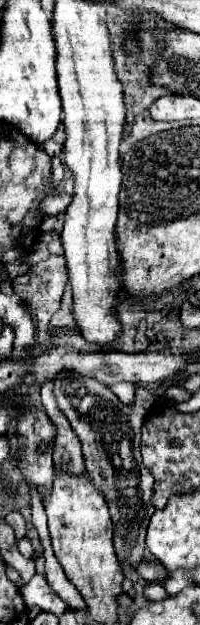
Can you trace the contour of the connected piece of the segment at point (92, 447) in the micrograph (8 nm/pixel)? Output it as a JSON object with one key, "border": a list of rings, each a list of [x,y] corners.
{"border":[[[71,376],[57,378],[53,396],[59,410],[67,416],[73,432],[81,440],[89,480],[105,496],[105,502],[109,506],[115,530],[113,544],[117,558],[121,564],[135,570],[141,562],[145,562],[145,530],[151,514],[155,512],[155,506],[151,504],[153,476],[145,468],[139,452],[141,424],[145,422],[145,416],[155,402],[155,392],[137,386],[135,400],[131,404],[123,404],[107,386],[99,384],[97,380]]]}

